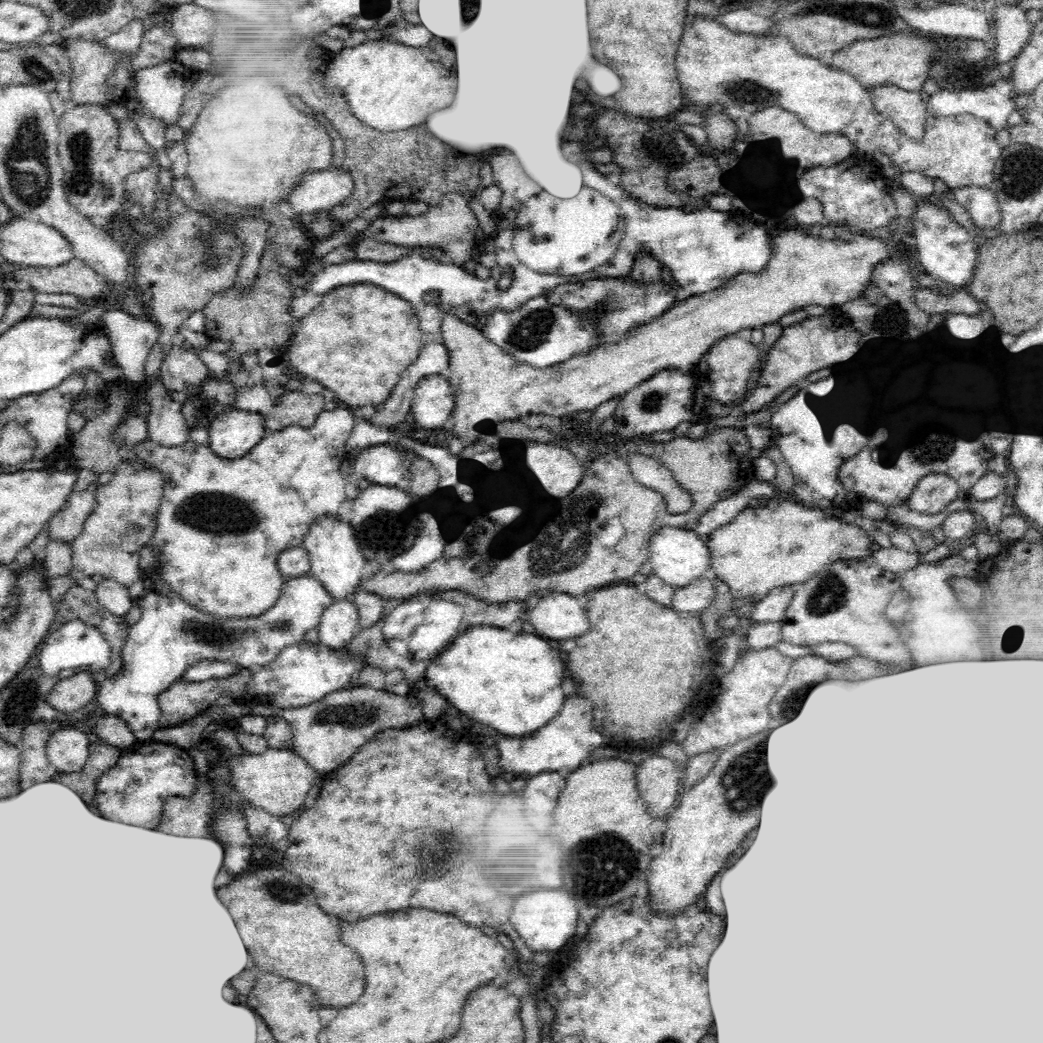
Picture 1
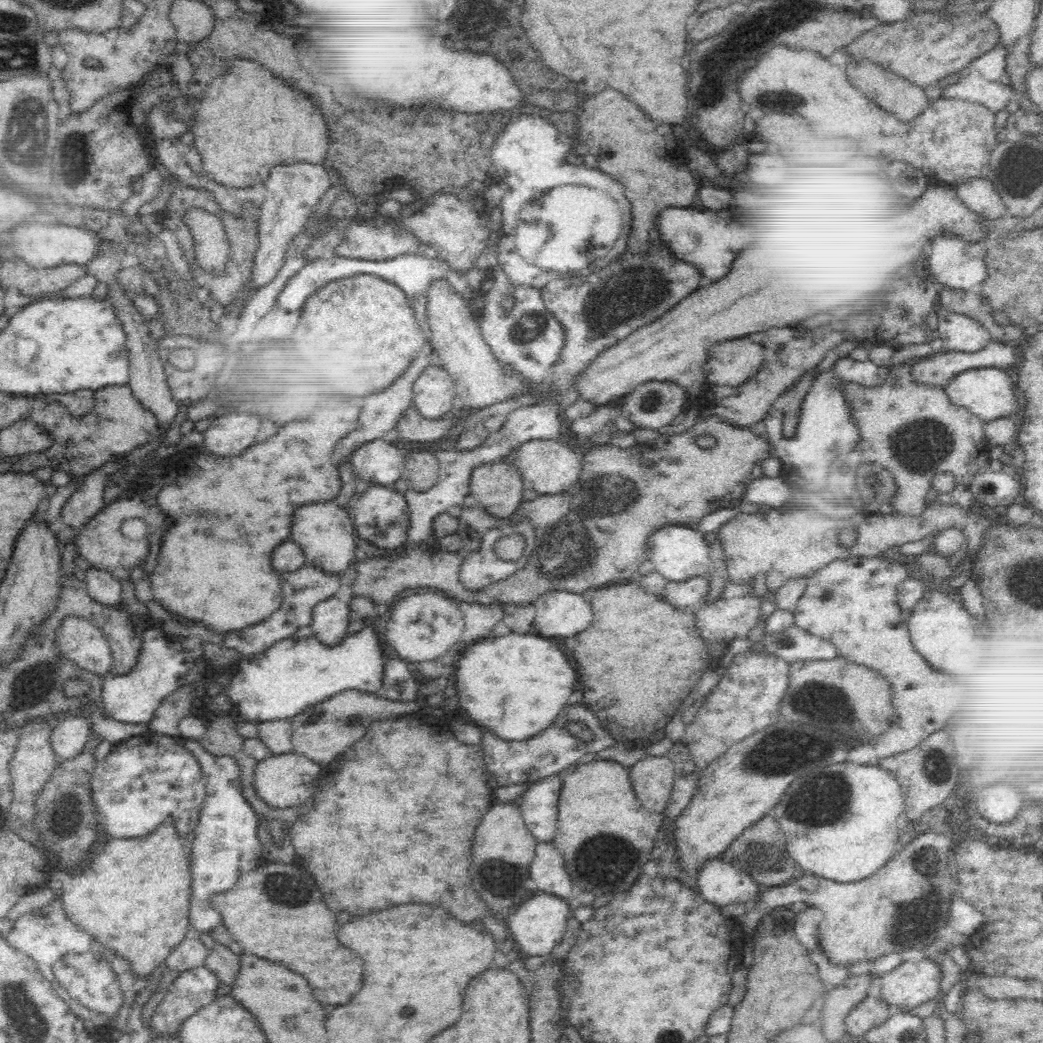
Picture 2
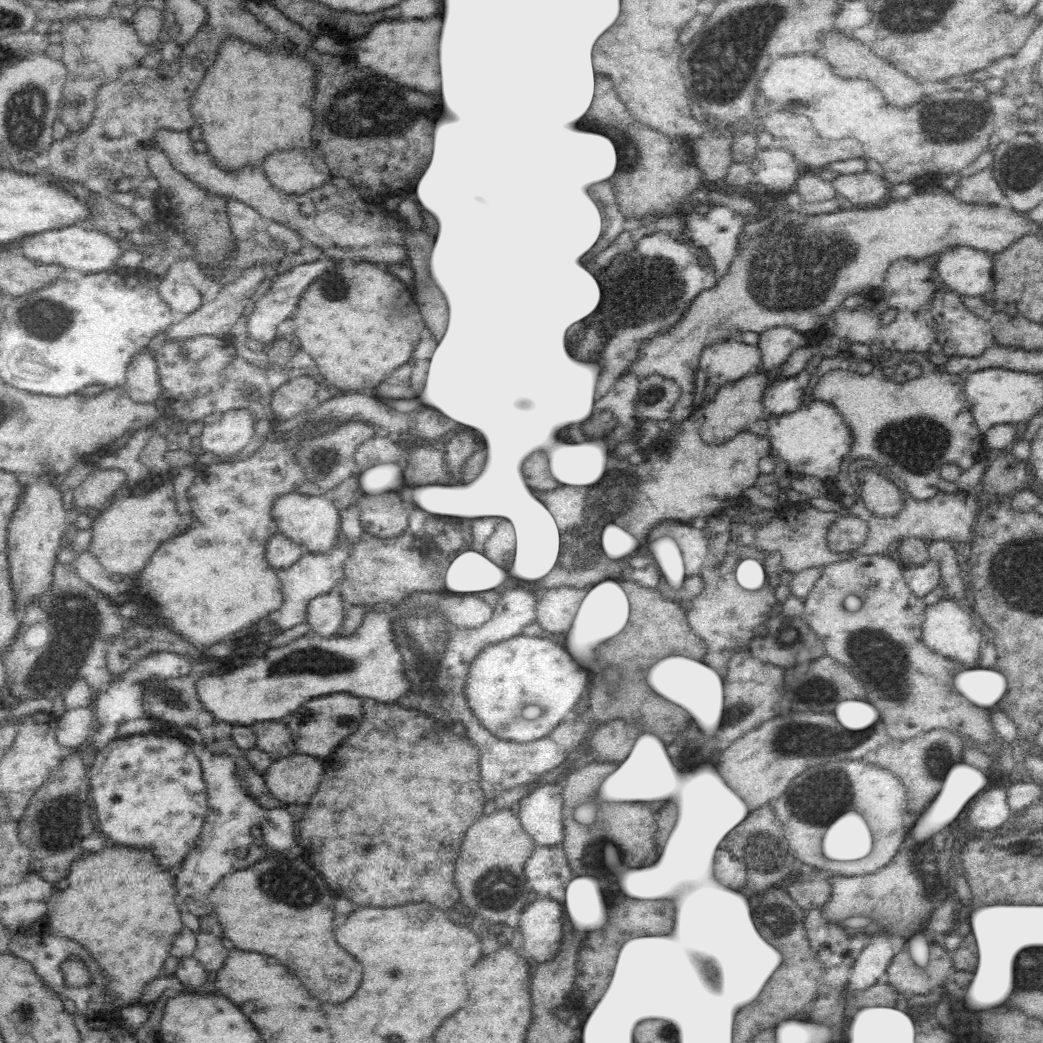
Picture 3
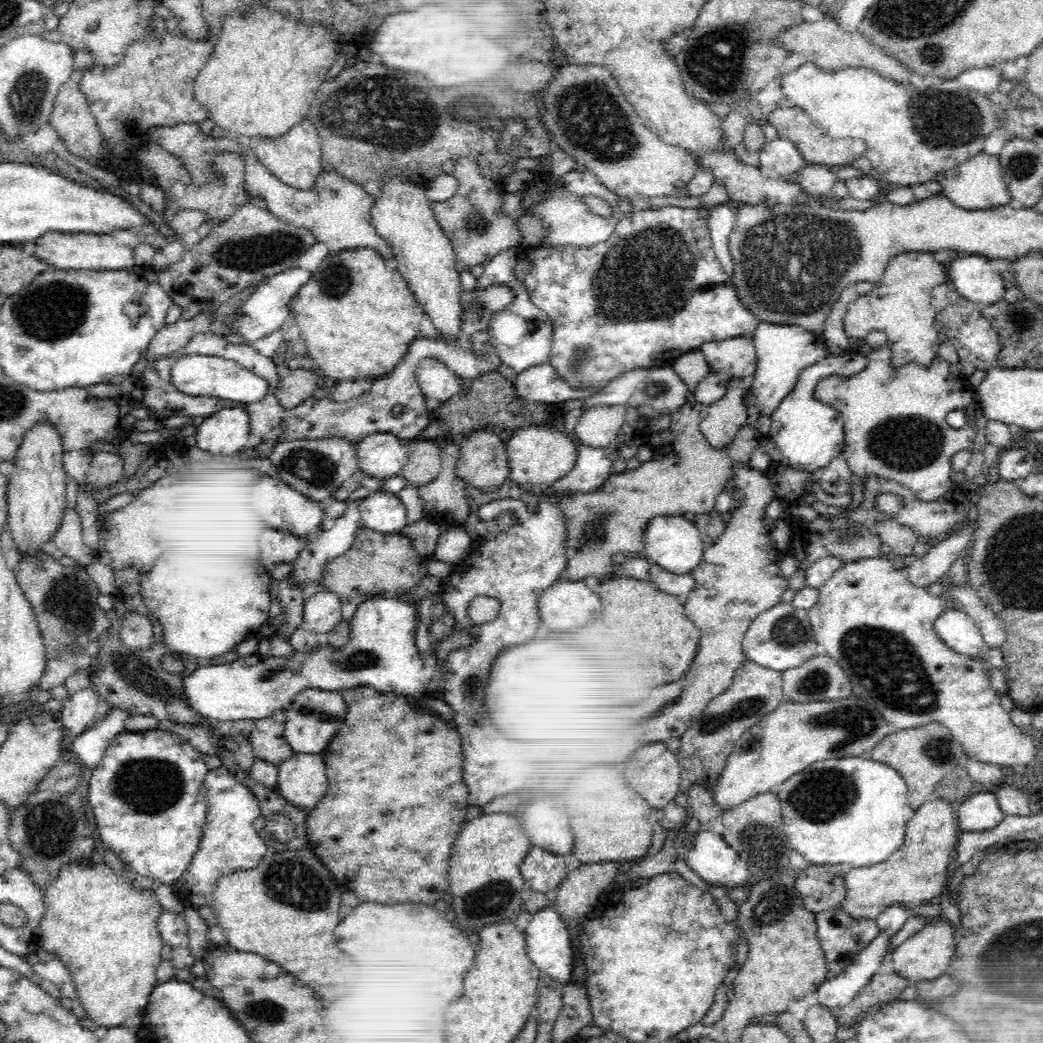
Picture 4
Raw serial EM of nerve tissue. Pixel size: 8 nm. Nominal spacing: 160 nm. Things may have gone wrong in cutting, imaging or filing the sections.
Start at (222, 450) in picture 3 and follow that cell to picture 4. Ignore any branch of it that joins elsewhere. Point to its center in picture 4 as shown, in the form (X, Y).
(226, 433)

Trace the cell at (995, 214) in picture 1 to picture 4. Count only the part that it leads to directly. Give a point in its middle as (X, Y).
(978, 184)

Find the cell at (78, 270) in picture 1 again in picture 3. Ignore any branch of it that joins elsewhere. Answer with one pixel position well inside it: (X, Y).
(12, 272)

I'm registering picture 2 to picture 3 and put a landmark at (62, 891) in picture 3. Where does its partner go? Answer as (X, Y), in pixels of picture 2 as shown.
(62, 891)

